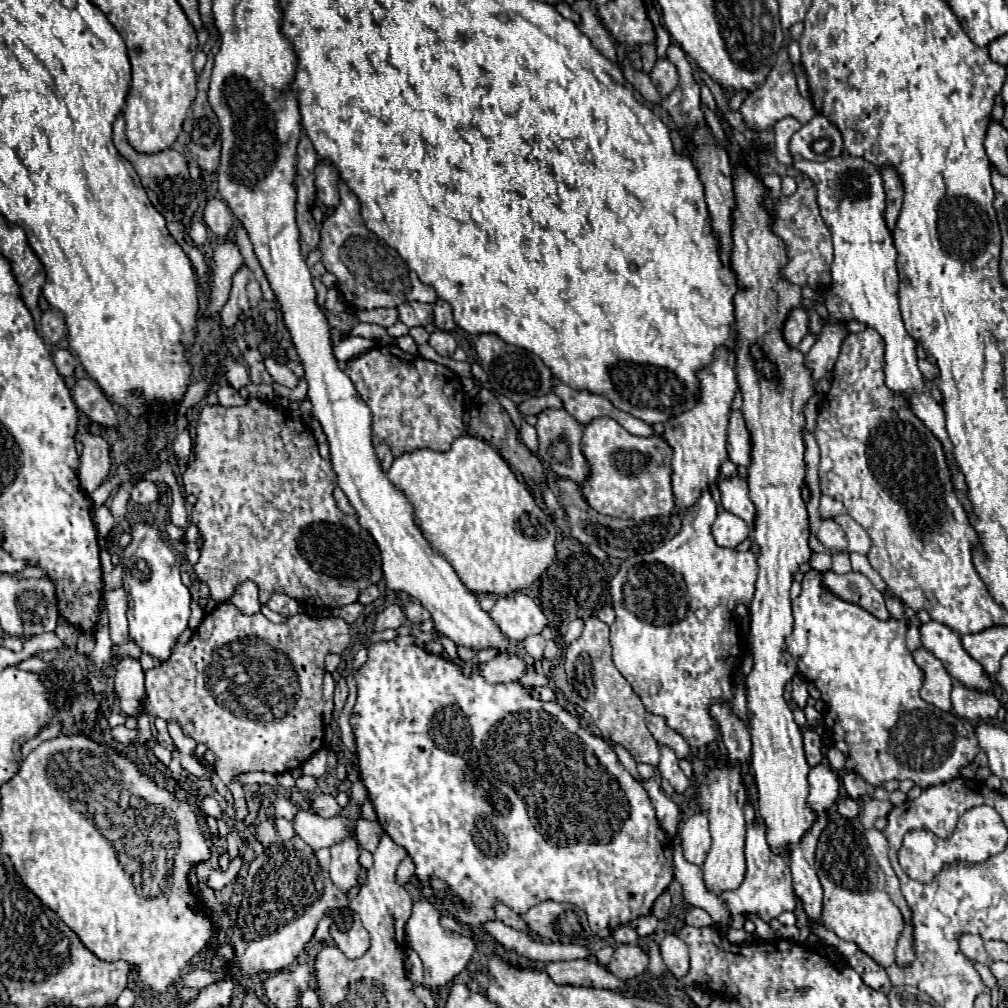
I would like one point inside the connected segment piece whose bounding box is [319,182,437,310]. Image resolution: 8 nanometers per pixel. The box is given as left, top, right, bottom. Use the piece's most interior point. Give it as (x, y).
(370, 277)

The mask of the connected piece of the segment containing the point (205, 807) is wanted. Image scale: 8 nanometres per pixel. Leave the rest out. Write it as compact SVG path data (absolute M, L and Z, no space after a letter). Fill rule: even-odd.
M205 796L201 800L201 810L203 810L205 816L213 816L213 818L221 818L223 816L223 810L221 810L219 802L215 798L211 798L211 796Z

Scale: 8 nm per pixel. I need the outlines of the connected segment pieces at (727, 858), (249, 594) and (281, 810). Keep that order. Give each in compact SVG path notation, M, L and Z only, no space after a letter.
M719 764L707 774L705 786L701 788L701 794L699 794L699 804L707 812L713 846L703 864L703 880L707 884L707 890L713 892L715 896L723 894L723 890L739 888L741 880L745 878L745 856L743 856L743 848L745 848L743 806L745 802L747 802L747 796L741 782L739 766L733 768L729 764Z
M243 582L235 588L233 596L229 598L229 602L239 610L239 612L245 612L245 614L257 614L261 604L259 604L259 598L257 598L257 586L253 582Z
M281 794L275 796L273 806L275 806L275 814L277 814L277 816L285 816L287 820L293 820L293 816L297 814L297 808L295 808L289 800L285 800Z

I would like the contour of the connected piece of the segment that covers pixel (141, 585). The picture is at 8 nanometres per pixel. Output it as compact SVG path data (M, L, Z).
M147 522L129 524L129 546L123 548L123 588L129 596L129 638L135 640L143 652L167 660L177 638L187 630L189 622L189 588L183 586L179 576L179 562L173 550L161 540L157 528Z

